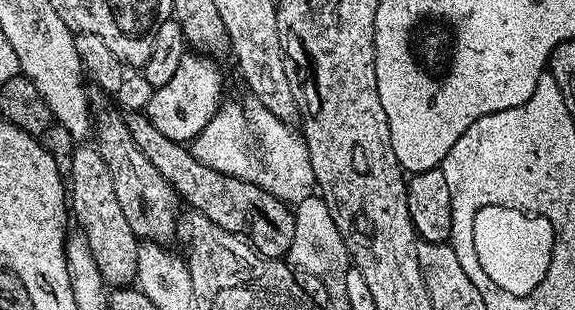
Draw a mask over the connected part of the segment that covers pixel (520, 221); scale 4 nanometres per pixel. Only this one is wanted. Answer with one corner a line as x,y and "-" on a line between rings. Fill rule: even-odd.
482,204
482,206
478,206
472,212
468,228
470,228
468,240
472,244
474,260
476,260
476,264
482,264
478,268
486,270
486,274
482,274
482,276
490,276
490,280
496,280
500,286
504,286
506,290
516,292
516,294
528,292
544,274
548,254
552,250
552,238
556,238
556,236
552,236
552,230
558,230
546,212
540,212
538,208
520,208
520,206
512,206
512,204

